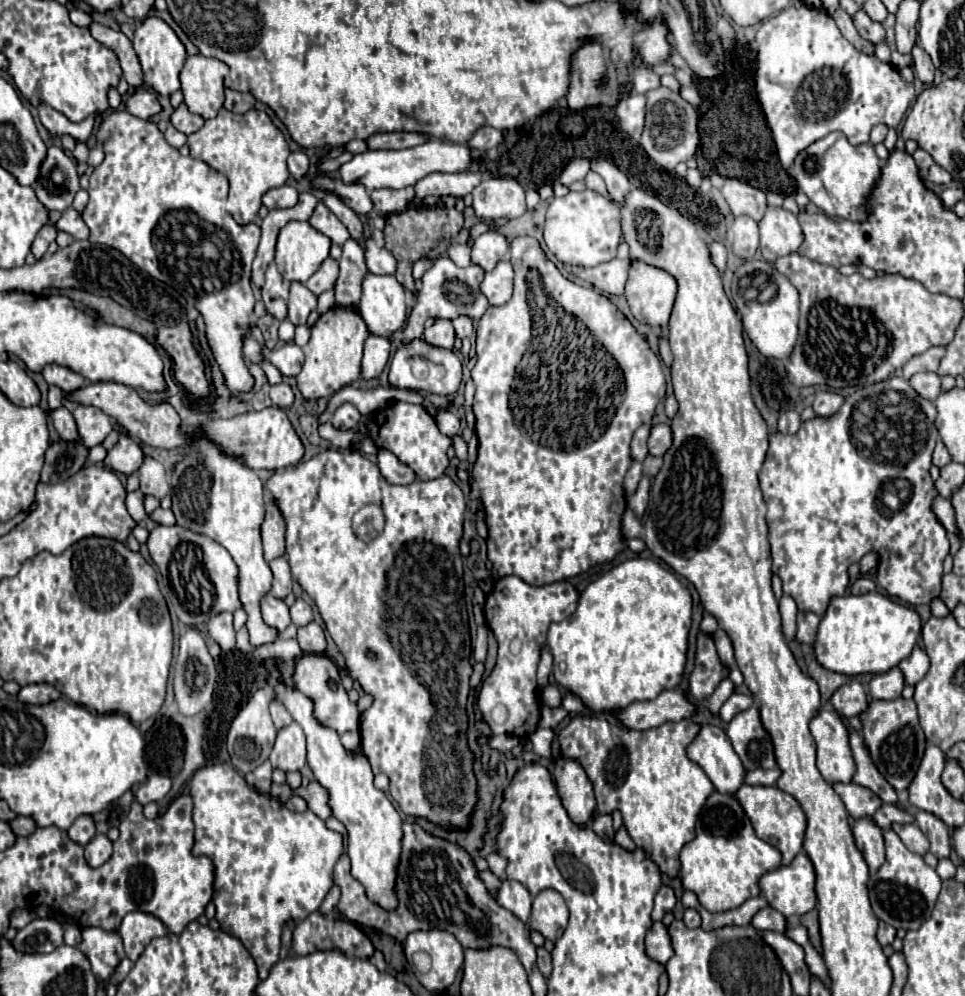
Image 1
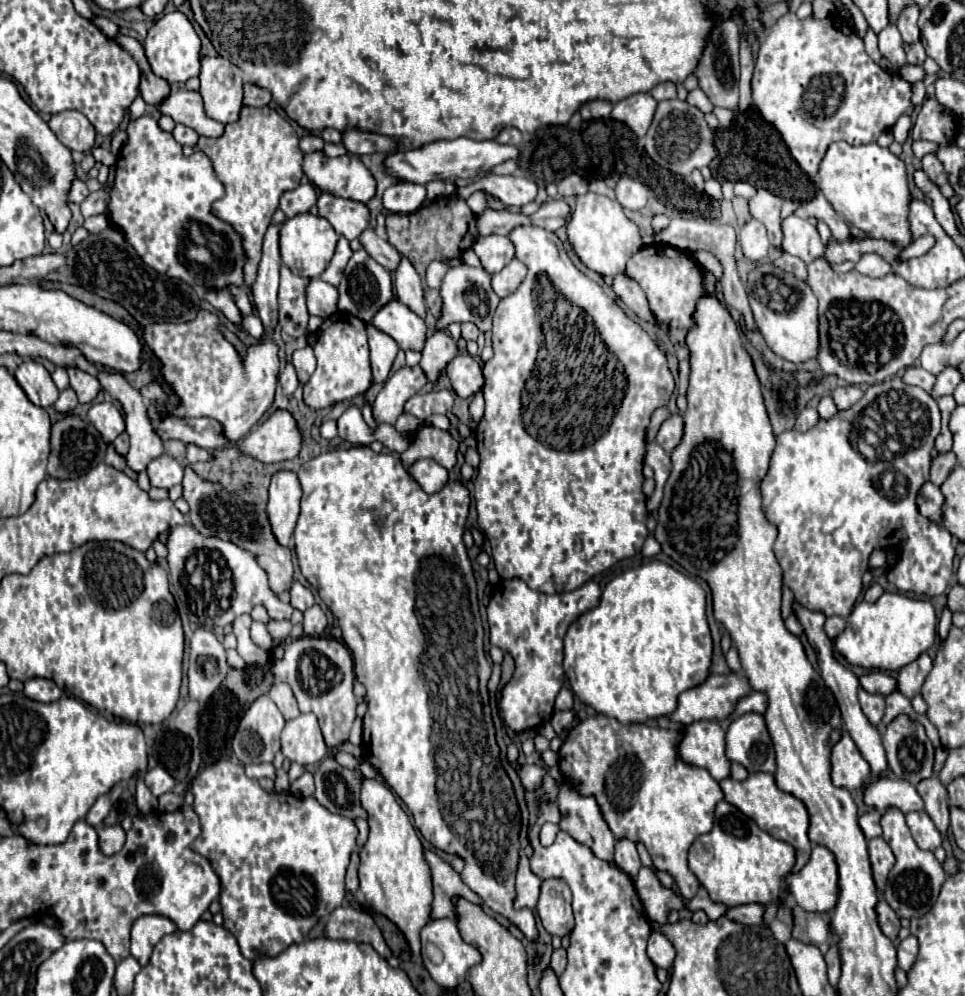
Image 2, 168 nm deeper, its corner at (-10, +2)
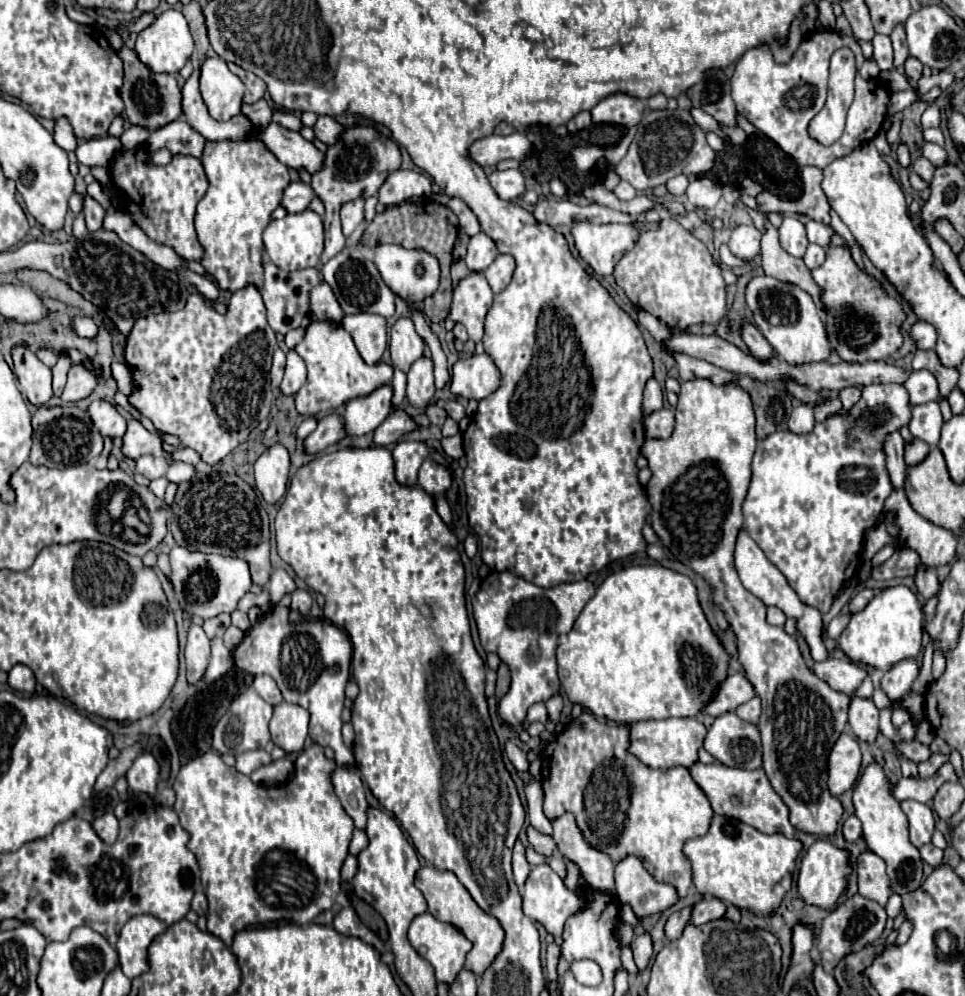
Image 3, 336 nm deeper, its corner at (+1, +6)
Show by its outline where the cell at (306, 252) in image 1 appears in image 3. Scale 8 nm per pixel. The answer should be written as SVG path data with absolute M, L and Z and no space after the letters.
M309 209L303 213L289 213L283 219L273 219L263 231L263 243L267 257L283 271L315 267L323 253L323 219Z

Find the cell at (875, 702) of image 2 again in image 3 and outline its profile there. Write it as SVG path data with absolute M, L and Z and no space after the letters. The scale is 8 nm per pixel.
M853 697L849 707L849 725L857 739L873 743L879 735L879 711L871 699Z

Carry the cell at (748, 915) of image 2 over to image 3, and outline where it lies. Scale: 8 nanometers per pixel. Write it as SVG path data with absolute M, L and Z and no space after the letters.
M705 897L701 901L697 901L691 909L691 925L703 925L715 919L721 919L725 915L725 903L721 899L715 897Z

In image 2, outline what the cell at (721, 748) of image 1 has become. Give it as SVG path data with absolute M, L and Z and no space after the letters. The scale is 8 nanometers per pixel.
M696 721L686 727L686 735L678 747L680 757L696 767L704 767L714 775L716 781L722 781L730 777L730 759L726 757L726 745L724 745L724 729L716 721Z

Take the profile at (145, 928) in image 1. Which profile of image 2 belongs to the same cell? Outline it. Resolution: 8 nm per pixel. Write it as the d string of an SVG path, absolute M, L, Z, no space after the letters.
M142 915L132 925L132 955L140 965L146 965L152 953L152 947L166 935L174 933L176 925L162 915Z

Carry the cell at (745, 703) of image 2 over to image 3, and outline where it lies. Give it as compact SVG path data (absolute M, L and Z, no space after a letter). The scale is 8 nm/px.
M753 697L751 701L743 703L741 707L737 707L735 713L737 713L741 719L757 725L757 723L759 723L759 717L761 717L761 701L759 701L759 697Z

